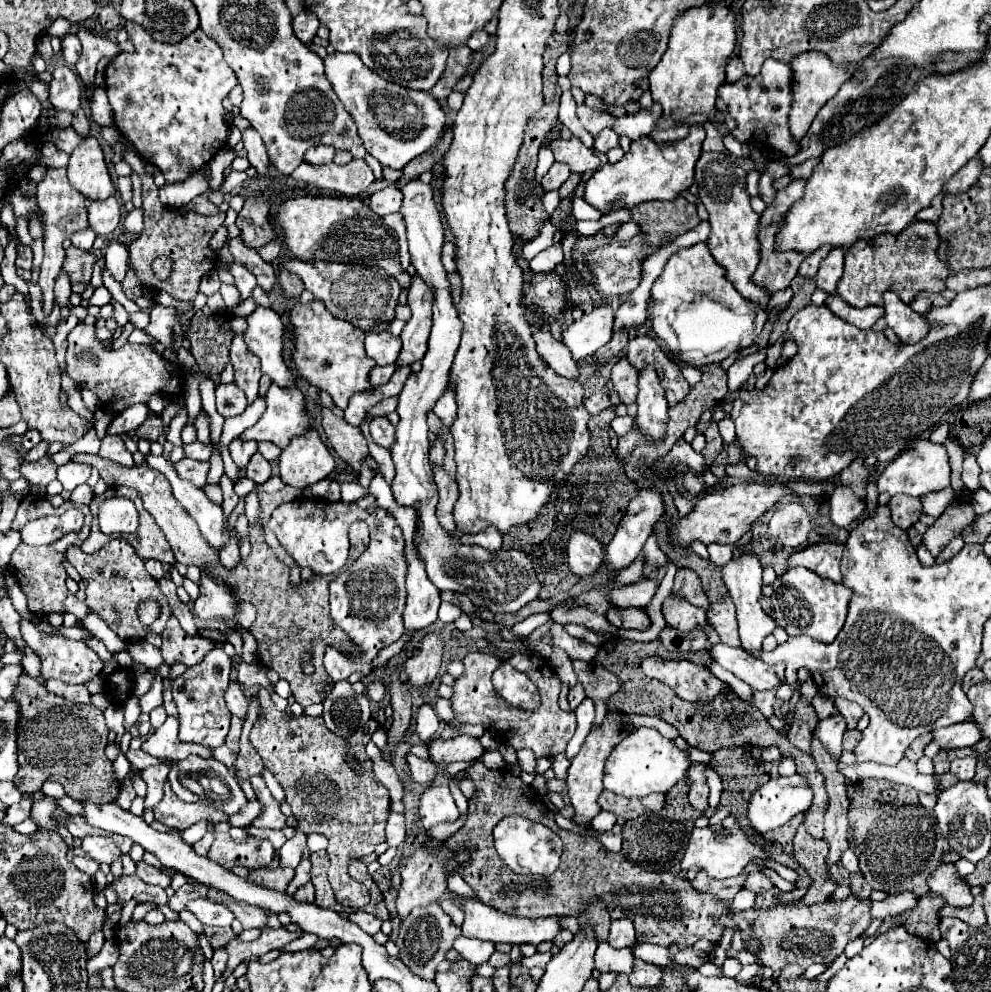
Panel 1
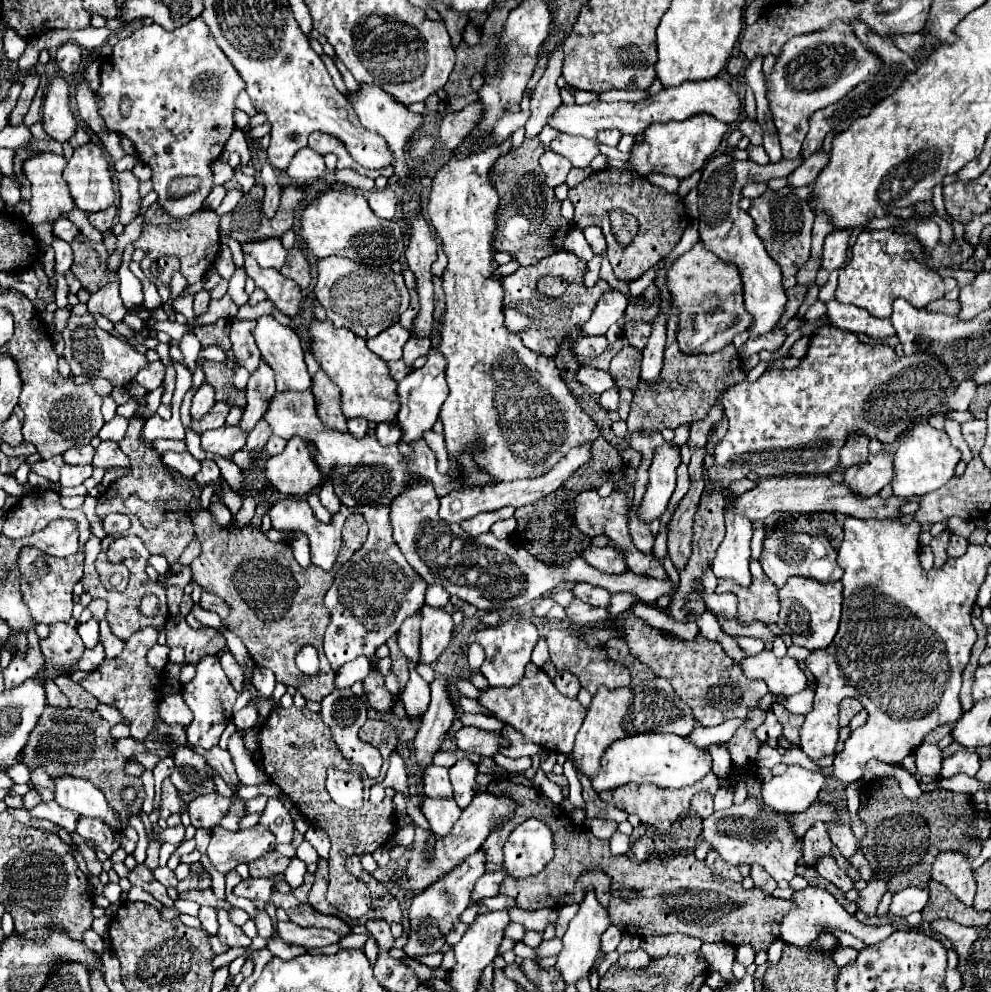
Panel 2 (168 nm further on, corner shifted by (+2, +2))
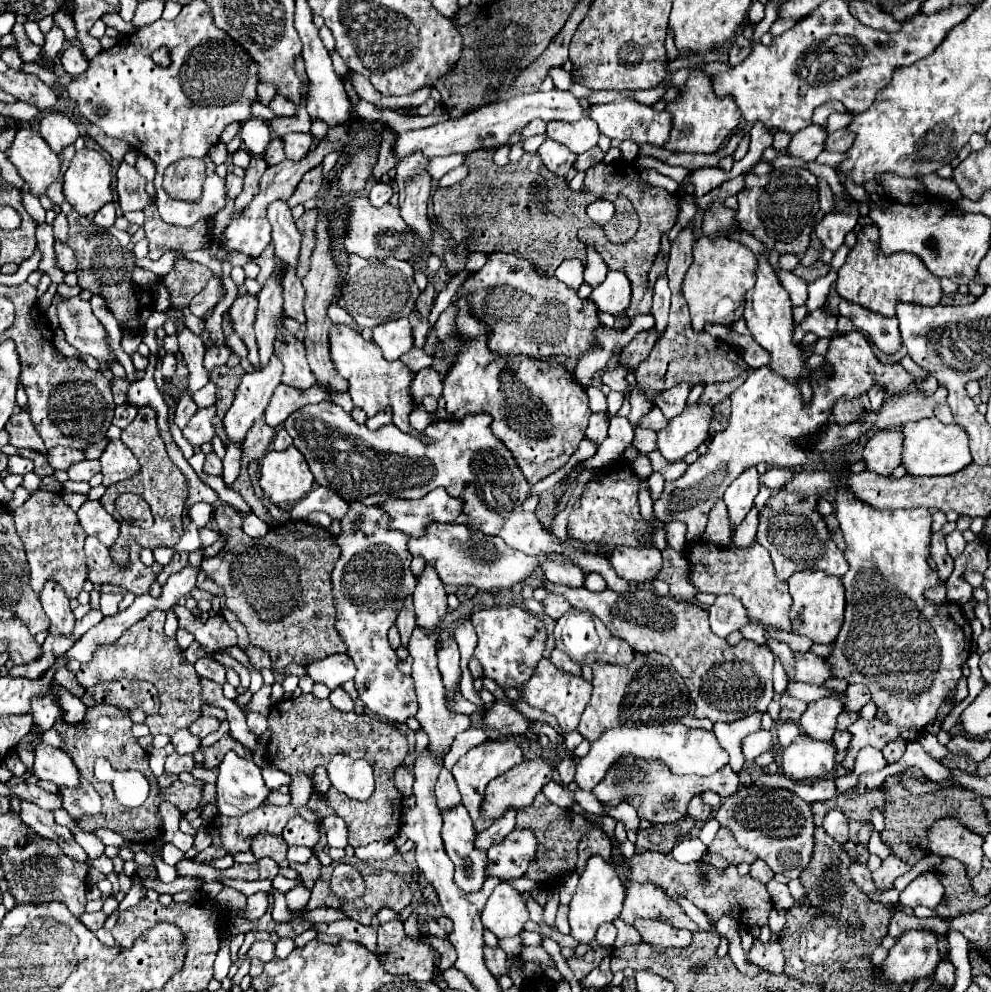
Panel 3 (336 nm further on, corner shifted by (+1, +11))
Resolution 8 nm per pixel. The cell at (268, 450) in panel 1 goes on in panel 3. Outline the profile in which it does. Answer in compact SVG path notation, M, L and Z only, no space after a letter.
M277 427L275 439L273 439L273 449L277 449L277 451L283 451L283 449L287 449L291 443L293 443L293 439L289 437L289 433L287 433L283 427Z

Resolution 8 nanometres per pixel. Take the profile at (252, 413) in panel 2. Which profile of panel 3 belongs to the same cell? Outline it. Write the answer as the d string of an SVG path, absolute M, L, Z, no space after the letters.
M273 273L259 293L259 311L257 311L257 321L255 321L255 333L257 333L257 345L259 345L259 367L251 365L249 371L259 371L269 365L281 315L283 315L281 285Z

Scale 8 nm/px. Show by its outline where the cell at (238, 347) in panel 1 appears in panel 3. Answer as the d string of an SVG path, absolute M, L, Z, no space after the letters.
M245 295L245 297L237 297L229 309L231 319L233 319L233 329L235 333L245 341L249 354L247 355L251 365L259 366L259 354L257 341L255 341L255 331L253 331L253 323L255 323L255 313L257 313L257 297L253 295Z

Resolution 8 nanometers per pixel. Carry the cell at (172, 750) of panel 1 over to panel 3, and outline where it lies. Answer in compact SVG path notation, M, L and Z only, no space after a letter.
M229 751L221 765L217 777L217 809L221 815L237 817L247 811L257 809L269 795L263 783L261 769L253 759L243 759Z

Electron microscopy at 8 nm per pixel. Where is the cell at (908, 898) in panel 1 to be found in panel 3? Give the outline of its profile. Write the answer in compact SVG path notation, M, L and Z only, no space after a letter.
M923 873L917 879L913 879L899 895L899 903L905 907L917 907L925 905L929 909L935 909L935 905L943 897L943 885L937 881L935 873Z

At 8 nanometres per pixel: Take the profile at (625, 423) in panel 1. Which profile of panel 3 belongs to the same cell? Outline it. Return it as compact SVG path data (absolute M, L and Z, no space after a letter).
M611 417L609 421L609 435L607 435L607 447L599 447L595 457L585 461L585 469L603 469L609 463L617 461L623 453L623 449L633 441L633 429L629 425L627 417Z

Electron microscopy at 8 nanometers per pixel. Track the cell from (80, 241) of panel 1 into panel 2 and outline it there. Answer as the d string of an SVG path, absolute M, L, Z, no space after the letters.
M60 216L60 218L56 220L56 224L54 224L54 236L56 236L56 238L62 238L62 240L66 240L66 242L72 242L78 232L80 232L80 230L78 230L66 216Z

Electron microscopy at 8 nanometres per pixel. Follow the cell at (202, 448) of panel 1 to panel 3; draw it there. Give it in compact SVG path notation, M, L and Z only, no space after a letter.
M273 355L271 363L265 369L261 369L259 373L253 373L253 375L245 375L245 379L241 379L241 383L237 387L235 401L229 407L229 411L225 413L225 417L223 417L223 427L225 427L225 433L227 433L227 441L229 441L227 443L227 471L223 471L223 481L227 485L231 485L237 479L237 475L239 475L241 443L243 443L247 431L251 429L251 425L263 415L263 411L265 411L275 387L281 383L281 371L283 371L283 367L281 367L279 359L275 359L275 355Z

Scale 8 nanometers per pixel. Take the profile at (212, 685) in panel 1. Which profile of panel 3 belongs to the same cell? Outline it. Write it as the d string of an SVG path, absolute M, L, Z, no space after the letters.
M199 717L197 721L193 721L191 723L191 727L189 727L189 731L193 733L193 735L197 735L197 737L207 737L207 735L211 735L213 731L217 731L219 729L219 719L217 717Z

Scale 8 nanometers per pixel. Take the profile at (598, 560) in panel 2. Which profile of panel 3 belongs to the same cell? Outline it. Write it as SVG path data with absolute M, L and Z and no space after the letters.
M615 547L609 563L627 581L651 581L661 569L661 551L655 547Z

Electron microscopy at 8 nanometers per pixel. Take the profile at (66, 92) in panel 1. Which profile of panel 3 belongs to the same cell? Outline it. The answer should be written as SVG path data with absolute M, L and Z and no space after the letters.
M47 111L45 117L39 123L39 133L47 141L49 147L53 147L55 153L61 153L63 147L73 145L75 139L79 137L77 125L61 111Z

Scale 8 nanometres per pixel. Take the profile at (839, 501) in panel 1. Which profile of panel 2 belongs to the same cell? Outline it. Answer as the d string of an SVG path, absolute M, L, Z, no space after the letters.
M880 450L870 454L864 464L850 466L844 474L844 484L852 488L856 494L868 498L878 494L886 484L892 482L894 476L894 452Z

